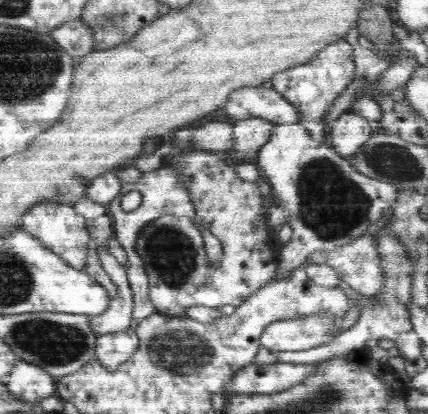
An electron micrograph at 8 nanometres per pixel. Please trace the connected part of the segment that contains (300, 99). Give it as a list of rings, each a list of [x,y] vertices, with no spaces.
[[[343,38],[325,46],[325,50],[315,54],[307,64],[299,64],[287,72],[279,72],[275,78],[271,78],[271,82],[272,87],[283,96],[283,99],[295,105],[297,111],[301,112],[298,123],[308,129],[313,140],[323,143],[329,127],[325,126],[323,118],[338,96],[346,93],[345,86],[353,80],[355,69],[353,46]]]

